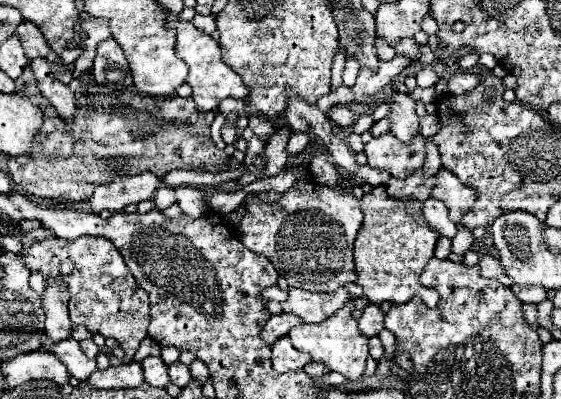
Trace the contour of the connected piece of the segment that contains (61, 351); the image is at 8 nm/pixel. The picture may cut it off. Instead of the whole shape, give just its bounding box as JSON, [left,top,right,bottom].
[43,332,95,380]

